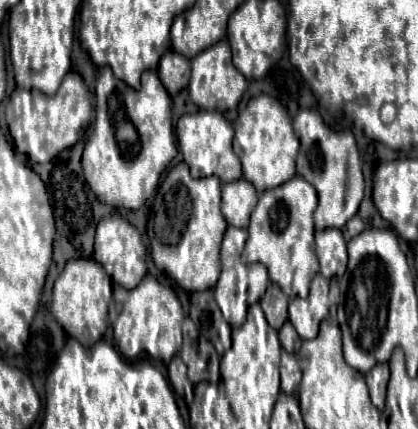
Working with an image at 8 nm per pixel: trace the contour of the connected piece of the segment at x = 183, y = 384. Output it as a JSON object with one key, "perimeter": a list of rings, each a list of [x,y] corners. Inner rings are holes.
{"perimeter":[[[175,355],[175,359],[169,363],[169,381],[171,381],[175,393],[179,397],[185,397],[185,389],[189,385],[189,379],[187,379],[187,365],[181,361],[179,355]]]}

